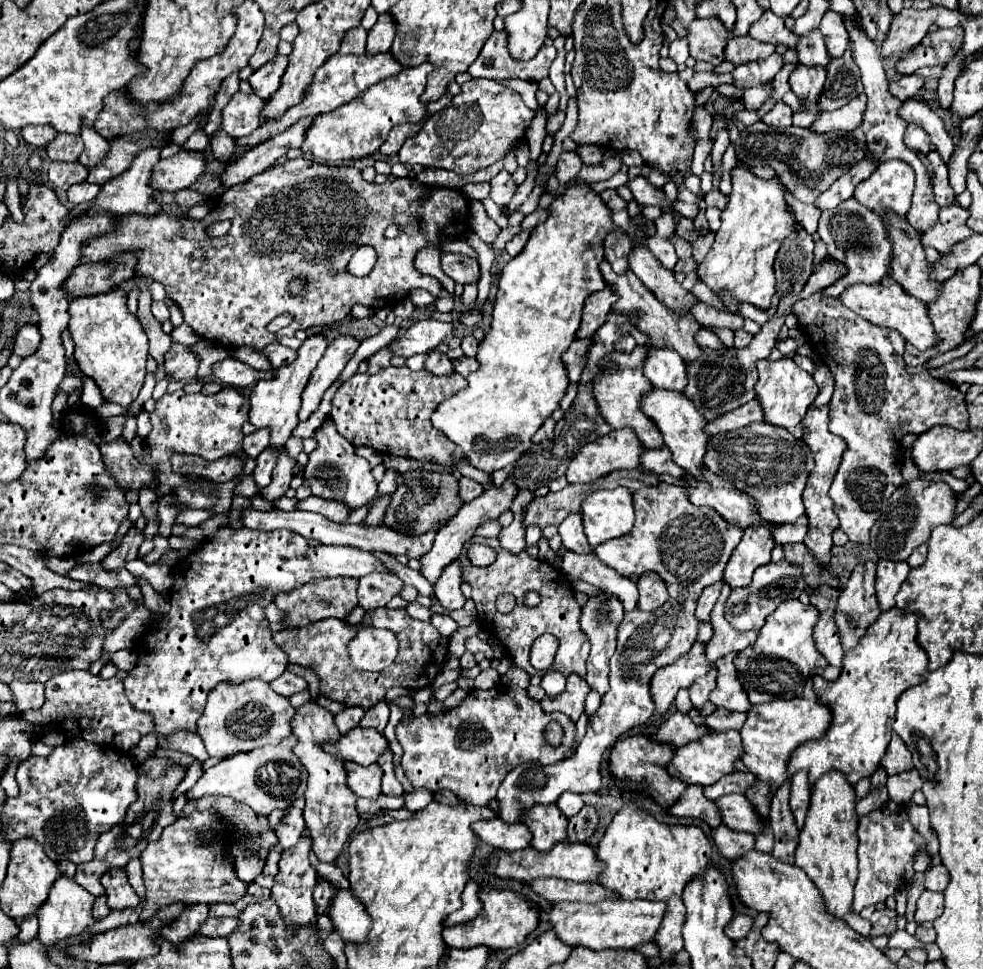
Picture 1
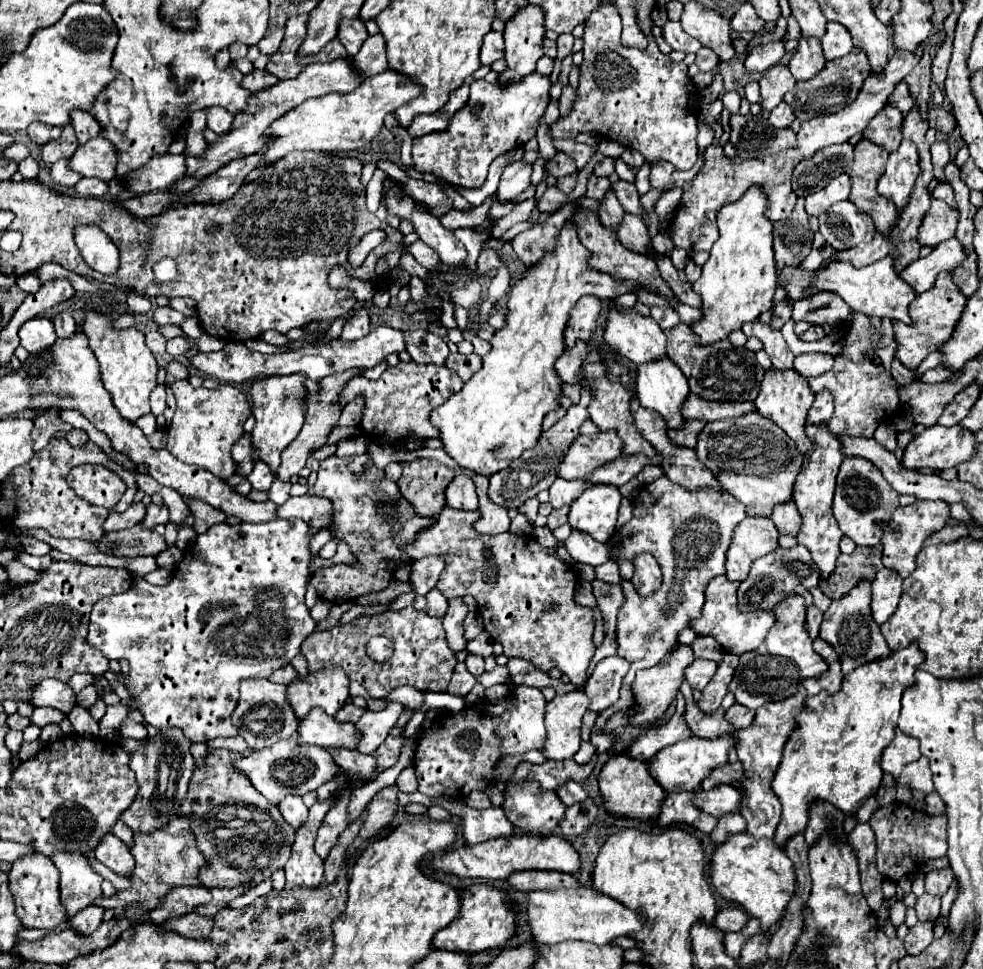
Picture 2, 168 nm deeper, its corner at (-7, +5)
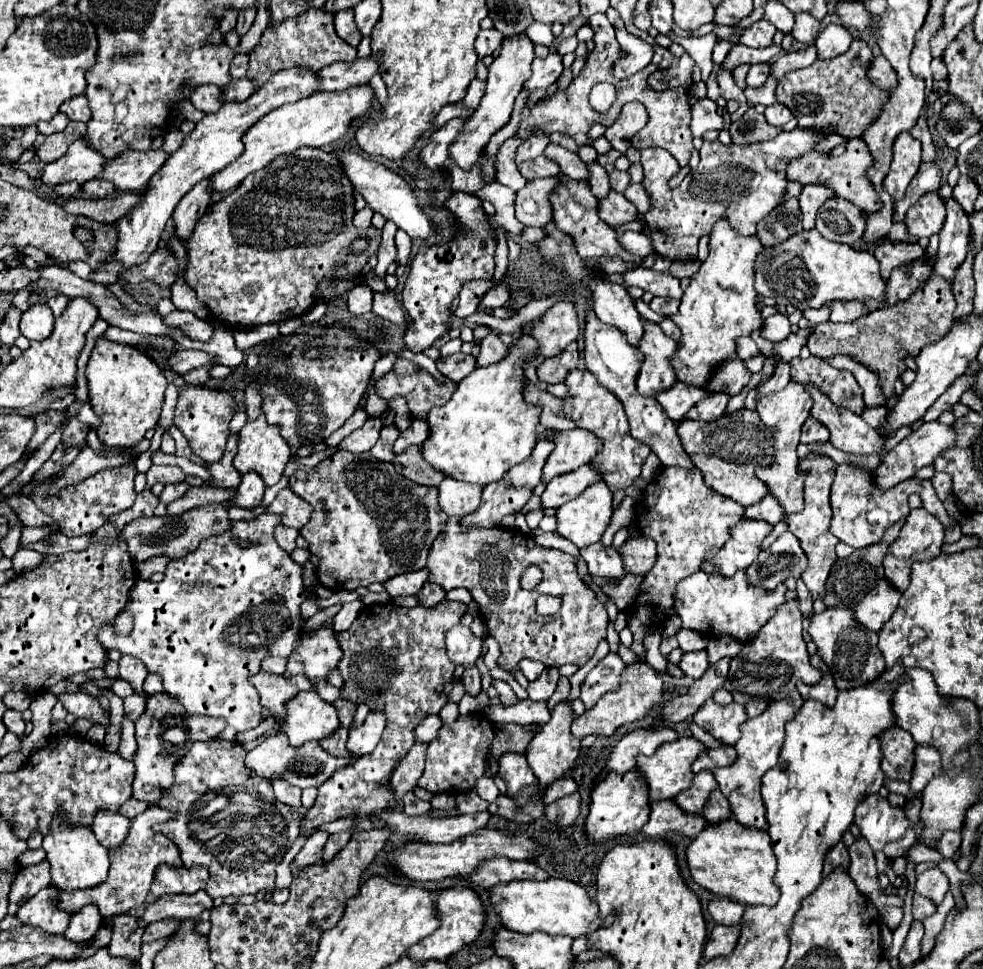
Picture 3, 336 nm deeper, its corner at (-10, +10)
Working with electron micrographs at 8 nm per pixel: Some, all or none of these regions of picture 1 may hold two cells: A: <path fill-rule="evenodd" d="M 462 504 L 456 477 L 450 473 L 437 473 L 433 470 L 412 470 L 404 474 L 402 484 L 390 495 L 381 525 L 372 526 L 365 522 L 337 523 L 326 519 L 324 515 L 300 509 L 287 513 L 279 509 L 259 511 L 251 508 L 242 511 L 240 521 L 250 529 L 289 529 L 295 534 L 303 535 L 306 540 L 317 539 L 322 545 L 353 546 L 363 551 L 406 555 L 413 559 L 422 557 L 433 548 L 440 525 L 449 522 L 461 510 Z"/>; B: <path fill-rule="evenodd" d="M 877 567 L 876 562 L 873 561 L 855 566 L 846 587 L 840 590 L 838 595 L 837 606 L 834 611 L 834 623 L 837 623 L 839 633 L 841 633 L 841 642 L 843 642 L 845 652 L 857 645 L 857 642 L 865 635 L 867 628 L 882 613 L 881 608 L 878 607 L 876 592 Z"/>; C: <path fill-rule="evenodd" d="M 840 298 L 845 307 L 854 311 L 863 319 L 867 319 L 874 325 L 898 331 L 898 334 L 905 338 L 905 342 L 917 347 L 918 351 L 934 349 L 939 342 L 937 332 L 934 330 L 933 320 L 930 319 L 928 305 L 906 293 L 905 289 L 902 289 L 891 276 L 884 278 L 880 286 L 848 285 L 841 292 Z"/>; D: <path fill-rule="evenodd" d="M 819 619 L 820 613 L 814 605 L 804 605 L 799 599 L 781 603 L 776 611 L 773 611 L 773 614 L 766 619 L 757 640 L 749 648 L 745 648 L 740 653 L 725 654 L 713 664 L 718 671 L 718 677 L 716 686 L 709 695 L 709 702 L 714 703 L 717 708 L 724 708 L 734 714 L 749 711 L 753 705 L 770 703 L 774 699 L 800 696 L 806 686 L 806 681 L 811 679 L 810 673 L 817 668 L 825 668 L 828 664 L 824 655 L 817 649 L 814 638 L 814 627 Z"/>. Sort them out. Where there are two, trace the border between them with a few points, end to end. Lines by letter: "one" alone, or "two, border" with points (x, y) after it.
A: two, border (382, 524), (406, 535), (420, 535), (435, 525), (439, 525)
B: one
C: one
D: two, border (736, 653), (733, 659), (734, 667), (751, 705)

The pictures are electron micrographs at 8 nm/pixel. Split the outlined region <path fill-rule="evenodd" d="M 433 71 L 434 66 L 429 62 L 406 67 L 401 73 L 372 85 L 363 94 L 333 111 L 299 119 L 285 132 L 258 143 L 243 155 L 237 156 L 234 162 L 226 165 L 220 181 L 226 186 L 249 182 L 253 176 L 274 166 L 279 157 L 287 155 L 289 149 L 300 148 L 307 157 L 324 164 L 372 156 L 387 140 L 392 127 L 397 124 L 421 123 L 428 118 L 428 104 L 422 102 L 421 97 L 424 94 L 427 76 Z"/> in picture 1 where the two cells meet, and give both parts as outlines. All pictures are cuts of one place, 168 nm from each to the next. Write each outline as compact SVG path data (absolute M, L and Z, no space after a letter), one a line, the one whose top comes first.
M429 62L406 67L401 73L372 85L349 103L315 116L300 149L307 157L324 164L372 156L387 140L392 127L421 123L428 118L428 104L422 102L421 97L427 76L433 71L434 66Z
M308 116L290 125L285 132L281 132L265 142L249 149L243 155L237 156L234 162L226 165L221 174L221 182L226 186L236 186L249 182L253 176L267 170L268 167L287 155L289 149L299 149L306 139L306 131L313 124L315 116Z

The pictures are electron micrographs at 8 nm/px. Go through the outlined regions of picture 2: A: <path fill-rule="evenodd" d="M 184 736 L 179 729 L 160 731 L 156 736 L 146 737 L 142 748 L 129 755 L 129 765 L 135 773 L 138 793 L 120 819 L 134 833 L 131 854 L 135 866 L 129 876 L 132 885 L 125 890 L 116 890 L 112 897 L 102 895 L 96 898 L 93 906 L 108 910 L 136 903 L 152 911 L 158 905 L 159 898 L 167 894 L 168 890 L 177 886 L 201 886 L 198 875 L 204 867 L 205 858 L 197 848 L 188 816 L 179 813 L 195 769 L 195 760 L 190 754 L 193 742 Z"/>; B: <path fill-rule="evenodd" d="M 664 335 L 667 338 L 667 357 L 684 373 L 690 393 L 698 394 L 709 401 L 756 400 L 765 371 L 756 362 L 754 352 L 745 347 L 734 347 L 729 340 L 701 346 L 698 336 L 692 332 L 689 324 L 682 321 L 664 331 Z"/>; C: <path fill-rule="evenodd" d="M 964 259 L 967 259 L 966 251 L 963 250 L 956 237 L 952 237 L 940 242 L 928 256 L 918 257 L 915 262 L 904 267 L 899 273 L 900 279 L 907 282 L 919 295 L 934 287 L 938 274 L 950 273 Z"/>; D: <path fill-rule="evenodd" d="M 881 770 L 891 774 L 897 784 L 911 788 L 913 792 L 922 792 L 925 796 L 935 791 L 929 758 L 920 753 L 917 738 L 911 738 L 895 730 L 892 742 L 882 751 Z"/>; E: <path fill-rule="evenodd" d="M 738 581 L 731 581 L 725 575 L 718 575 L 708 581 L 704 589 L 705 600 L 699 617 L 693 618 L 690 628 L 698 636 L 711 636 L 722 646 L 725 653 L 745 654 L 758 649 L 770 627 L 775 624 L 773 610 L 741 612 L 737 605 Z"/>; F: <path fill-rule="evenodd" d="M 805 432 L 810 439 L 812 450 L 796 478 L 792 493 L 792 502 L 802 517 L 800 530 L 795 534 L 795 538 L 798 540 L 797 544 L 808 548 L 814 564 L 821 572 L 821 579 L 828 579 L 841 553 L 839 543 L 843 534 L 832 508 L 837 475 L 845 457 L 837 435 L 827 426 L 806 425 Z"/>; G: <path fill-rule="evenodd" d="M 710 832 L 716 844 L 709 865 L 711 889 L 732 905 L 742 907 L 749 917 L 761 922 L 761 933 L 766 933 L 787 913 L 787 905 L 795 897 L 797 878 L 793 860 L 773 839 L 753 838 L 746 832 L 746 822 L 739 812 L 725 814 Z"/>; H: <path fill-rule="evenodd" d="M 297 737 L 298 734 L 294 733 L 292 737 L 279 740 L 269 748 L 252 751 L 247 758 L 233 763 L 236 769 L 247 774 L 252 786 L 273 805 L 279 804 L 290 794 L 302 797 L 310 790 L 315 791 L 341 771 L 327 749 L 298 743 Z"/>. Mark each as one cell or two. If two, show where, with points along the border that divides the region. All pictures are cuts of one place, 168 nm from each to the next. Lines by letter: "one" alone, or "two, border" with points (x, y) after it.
A: two, border (179, 813), (161, 828), (150, 832), (134, 833)
B: one
C: one
D: two, border (921, 756), (908, 763), (901, 770), (898, 781)
E: one
F: one
G: two, border (745, 832), (731, 833), (716, 845)
H: one

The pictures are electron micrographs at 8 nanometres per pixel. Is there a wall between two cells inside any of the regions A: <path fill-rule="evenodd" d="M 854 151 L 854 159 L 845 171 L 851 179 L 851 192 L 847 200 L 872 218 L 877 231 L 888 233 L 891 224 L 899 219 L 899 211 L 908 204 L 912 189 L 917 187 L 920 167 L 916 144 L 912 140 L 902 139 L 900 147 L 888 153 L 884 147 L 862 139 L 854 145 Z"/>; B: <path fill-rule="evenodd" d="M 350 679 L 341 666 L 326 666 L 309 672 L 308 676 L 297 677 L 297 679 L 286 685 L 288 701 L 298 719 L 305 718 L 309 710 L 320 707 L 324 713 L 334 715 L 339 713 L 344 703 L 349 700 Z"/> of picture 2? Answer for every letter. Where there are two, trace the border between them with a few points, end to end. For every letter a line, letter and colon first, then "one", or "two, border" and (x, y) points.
A: two, border (889, 153), (884, 171), (877, 179), (876, 190), (899, 210)
B: one

